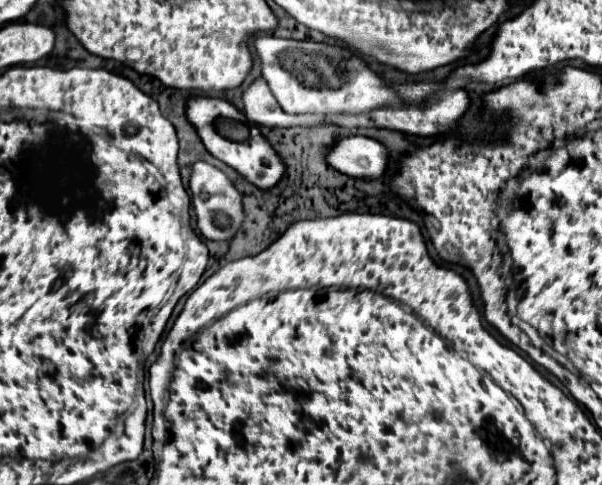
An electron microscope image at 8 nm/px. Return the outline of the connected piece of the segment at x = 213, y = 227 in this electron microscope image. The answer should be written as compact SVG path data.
M195 162L191 166L191 198L193 198L193 208L197 214L197 228L199 232L213 242L227 242L231 240L237 230L241 228L241 222L245 220L243 214L243 204L241 204L241 194L233 186L233 182L215 166L207 162Z

